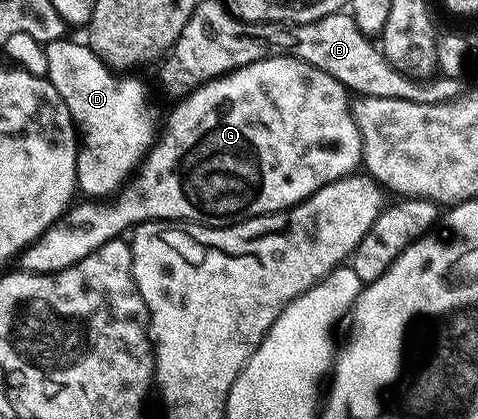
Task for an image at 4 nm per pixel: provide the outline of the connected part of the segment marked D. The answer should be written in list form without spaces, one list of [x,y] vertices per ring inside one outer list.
[[[62,36],[54,42],[44,43],[45,70],[49,82],[63,96],[67,112],[73,118],[73,125],[79,135],[77,152],[77,188],[86,199],[109,200],[134,177],[135,171],[144,162],[159,137],[157,114],[145,95],[145,86],[129,72],[118,72],[107,65],[84,41],[68,42]]]

